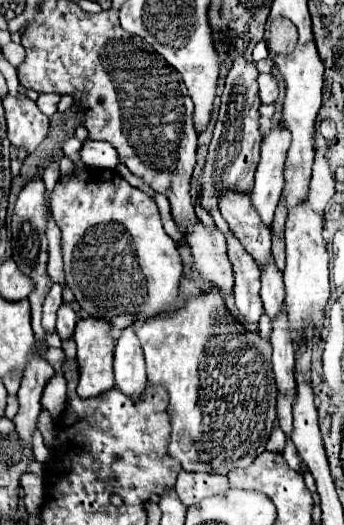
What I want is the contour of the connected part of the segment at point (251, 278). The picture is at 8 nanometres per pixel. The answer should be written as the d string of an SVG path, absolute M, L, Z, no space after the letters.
M231 231L227 233L227 257L233 265L235 275L237 309L243 321L249 327L255 327L263 313L263 303L259 297L259 267Z

